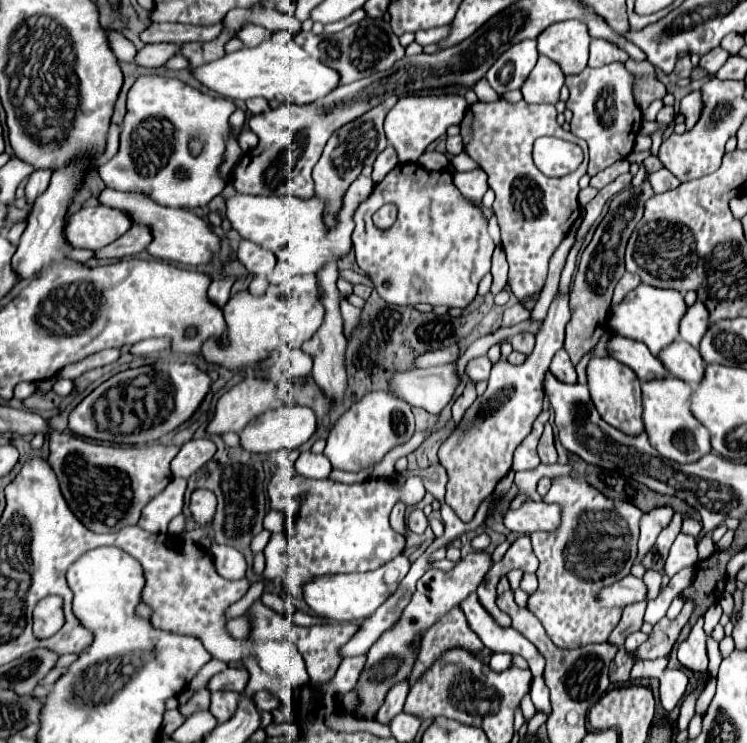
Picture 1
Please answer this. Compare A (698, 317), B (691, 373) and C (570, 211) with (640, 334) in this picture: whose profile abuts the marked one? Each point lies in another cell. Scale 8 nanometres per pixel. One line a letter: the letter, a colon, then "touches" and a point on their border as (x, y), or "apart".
A: touches (680, 322)
B: touches (666, 347)
C: apart

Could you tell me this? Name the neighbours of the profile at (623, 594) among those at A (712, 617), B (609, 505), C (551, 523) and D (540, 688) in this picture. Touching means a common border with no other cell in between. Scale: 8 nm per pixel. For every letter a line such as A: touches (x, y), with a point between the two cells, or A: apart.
A: apart
B: touches (608, 586)
C: apart
D: apart

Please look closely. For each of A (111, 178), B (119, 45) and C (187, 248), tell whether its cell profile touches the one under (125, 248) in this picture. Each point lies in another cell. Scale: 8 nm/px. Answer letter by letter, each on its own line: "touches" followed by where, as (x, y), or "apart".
A: apart
B: apart
C: touches (150, 230)

